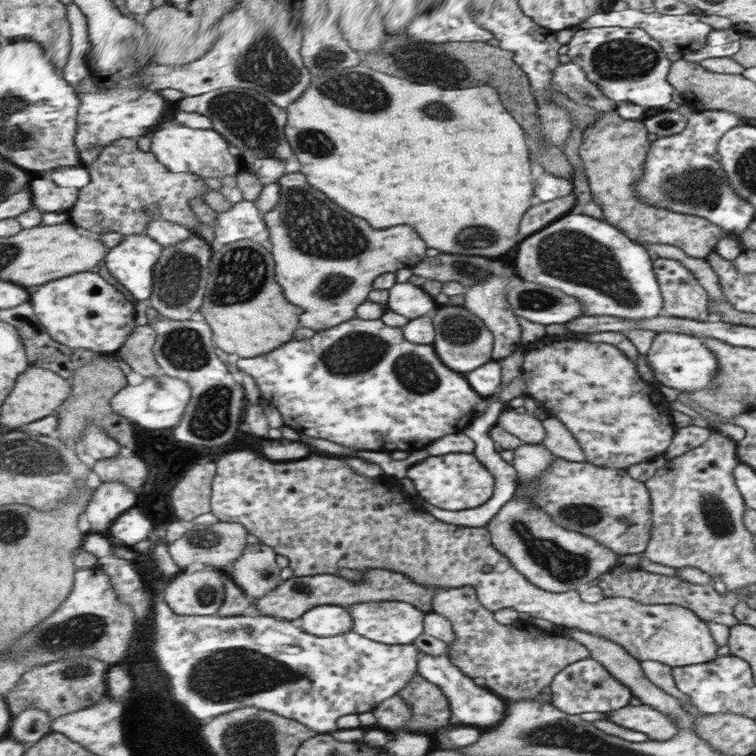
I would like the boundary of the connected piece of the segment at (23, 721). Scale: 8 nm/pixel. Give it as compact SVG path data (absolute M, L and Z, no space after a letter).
M29 708L23 714L14 716L11 735L18 742L33 745L53 733L54 724L55 720L52 719L47 710Z

